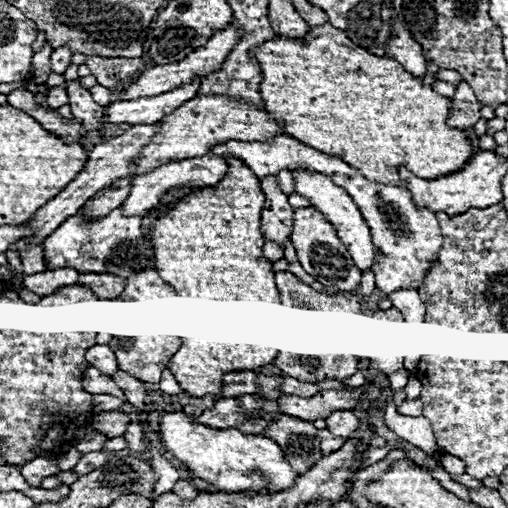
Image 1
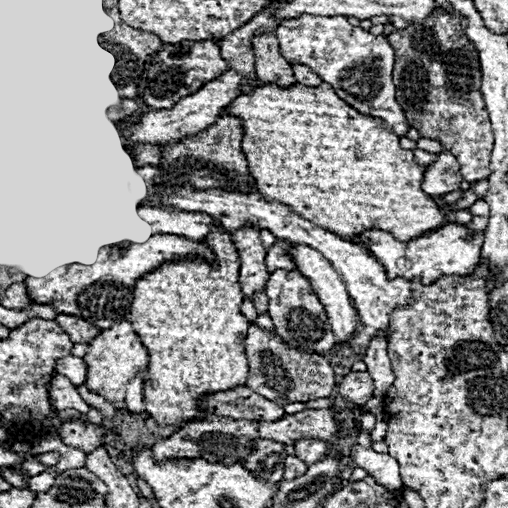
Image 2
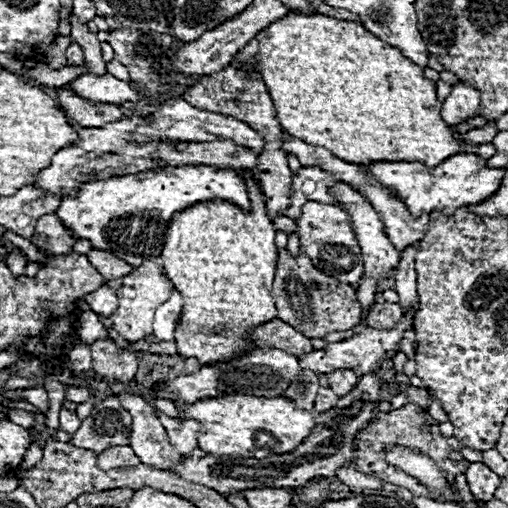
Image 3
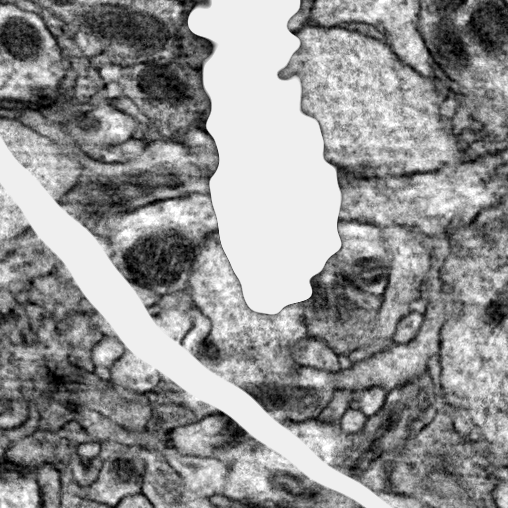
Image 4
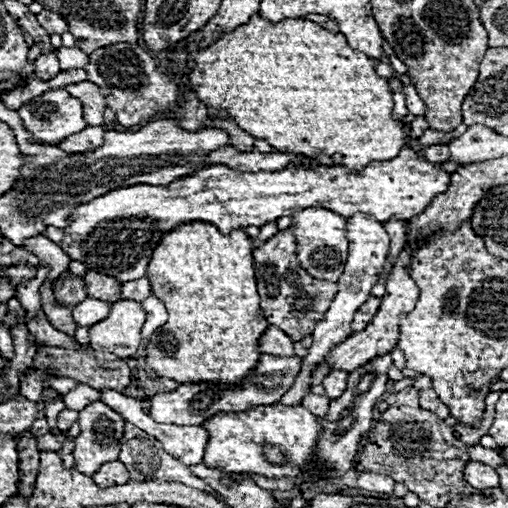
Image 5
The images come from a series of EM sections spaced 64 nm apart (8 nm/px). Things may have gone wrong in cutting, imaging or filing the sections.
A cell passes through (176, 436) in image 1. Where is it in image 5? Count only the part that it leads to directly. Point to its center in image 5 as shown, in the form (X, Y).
(275, 442)

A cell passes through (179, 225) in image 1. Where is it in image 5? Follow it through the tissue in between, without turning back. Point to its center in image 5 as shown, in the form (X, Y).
(206, 280)

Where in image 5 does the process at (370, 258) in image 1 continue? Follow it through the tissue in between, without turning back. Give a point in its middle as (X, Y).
(369, 244)

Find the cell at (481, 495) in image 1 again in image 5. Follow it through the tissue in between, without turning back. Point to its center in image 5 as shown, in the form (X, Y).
(478, 474)

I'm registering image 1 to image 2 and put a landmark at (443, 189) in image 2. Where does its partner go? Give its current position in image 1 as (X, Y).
(461, 122)

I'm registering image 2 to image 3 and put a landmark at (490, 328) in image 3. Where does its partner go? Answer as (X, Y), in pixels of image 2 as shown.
(460, 399)

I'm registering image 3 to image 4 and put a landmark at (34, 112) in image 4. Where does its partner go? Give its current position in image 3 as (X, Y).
(29, 70)

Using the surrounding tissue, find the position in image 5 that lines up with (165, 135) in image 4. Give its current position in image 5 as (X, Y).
(121, 123)

